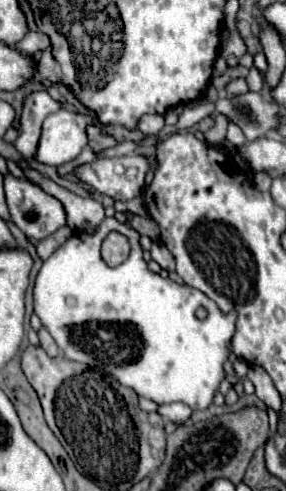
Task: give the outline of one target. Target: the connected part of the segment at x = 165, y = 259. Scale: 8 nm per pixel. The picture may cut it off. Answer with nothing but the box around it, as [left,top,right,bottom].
[151,243,175,271]

